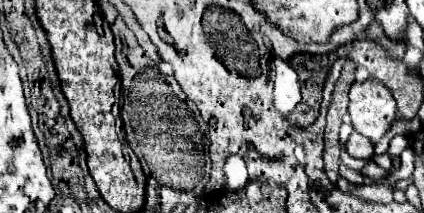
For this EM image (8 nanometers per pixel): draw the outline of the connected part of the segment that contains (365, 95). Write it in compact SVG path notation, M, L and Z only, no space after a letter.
M374 78L354 82L350 88L348 114L356 132L378 142L396 120L396 100L392 92Z

